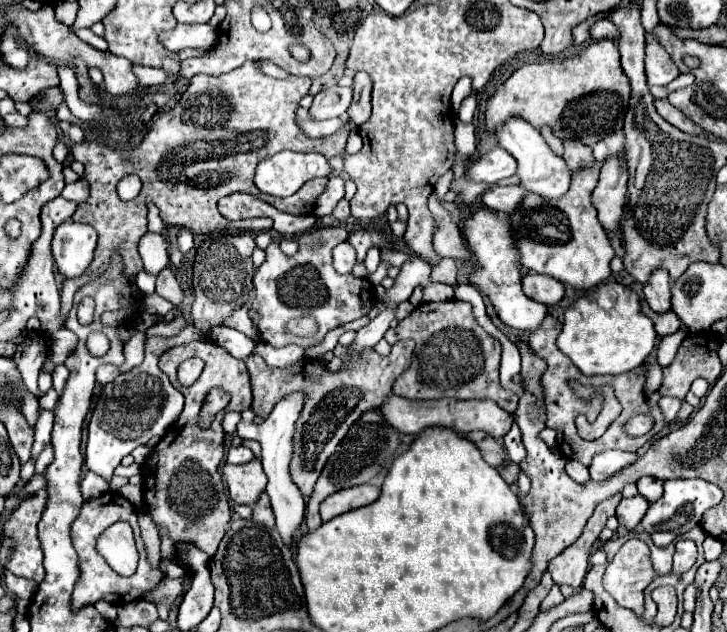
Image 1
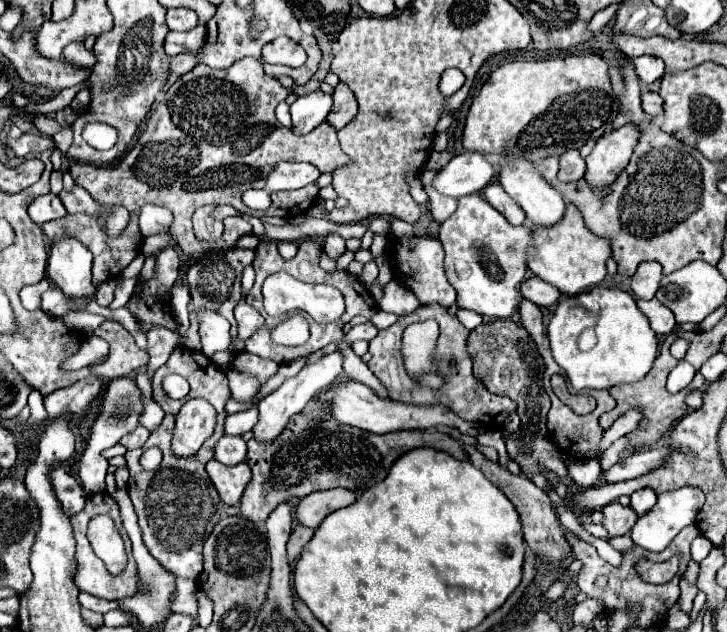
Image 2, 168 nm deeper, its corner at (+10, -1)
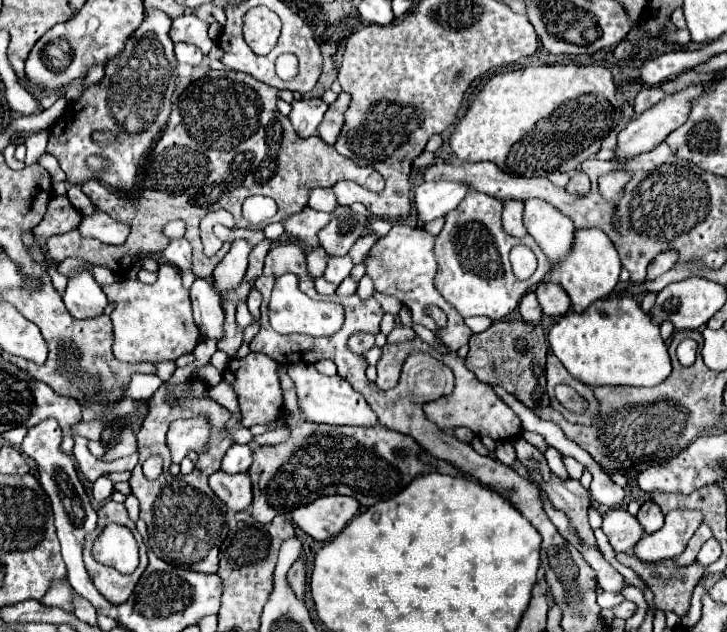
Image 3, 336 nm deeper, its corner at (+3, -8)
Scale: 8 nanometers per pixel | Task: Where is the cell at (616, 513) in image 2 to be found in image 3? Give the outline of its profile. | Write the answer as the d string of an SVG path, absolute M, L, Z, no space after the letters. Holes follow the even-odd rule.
M613 509L603 517L603 533L607 535L611 547L619 553L627 553L635 547L635 543L643 535L643 527L639 525L637 517L627 513L625 509Z

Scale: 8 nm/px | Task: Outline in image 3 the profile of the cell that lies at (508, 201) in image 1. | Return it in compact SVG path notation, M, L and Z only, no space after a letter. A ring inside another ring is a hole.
M505 201L503 203L503 229L513 237L525 237L527 229L523 225L523 203L521 201Z

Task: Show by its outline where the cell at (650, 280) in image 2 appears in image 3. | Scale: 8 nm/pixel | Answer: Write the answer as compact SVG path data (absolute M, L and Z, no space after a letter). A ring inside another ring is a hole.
M663 251L663 253L659 253L659 255L653 259L653 263L651 263L649 271L647 271L647 279L649 279L649 281L657 279L657 277L663 275L665 271L669 271L675 263L677 263L675 251Z

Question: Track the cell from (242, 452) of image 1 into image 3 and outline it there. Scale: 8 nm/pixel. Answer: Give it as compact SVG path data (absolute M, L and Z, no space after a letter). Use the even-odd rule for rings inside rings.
M231 445L223 457L221 469L225 473L243 473L249 471L253 463L253 447L251 445Z

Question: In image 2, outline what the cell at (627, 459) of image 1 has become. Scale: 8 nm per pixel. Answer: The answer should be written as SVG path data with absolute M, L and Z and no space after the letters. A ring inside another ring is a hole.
M662 446L662 448L652 448L648 452L636 452L620 462L616 462L612 468L604 470L604 482L620 482L620 480L630 480L630 478L638 478L654 468L658 468L664 458L668 456L670 448Z

